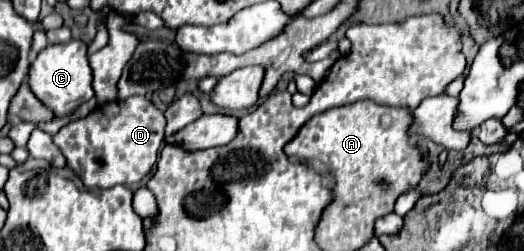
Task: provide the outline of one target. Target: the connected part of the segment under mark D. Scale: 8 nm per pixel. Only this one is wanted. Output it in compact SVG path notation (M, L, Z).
M133 95L125 101L113 101L97 107L87 117L67 123L59 129L57 135L53 135L53 143L61 149L61 153L67 159L67 167L75 171L75 175L83 181L85 187L99 187L109 189L113 185L133 185L139 183L155 165L157 153L161 151L161 143L165 137L165 115L159 111L151 99Z

